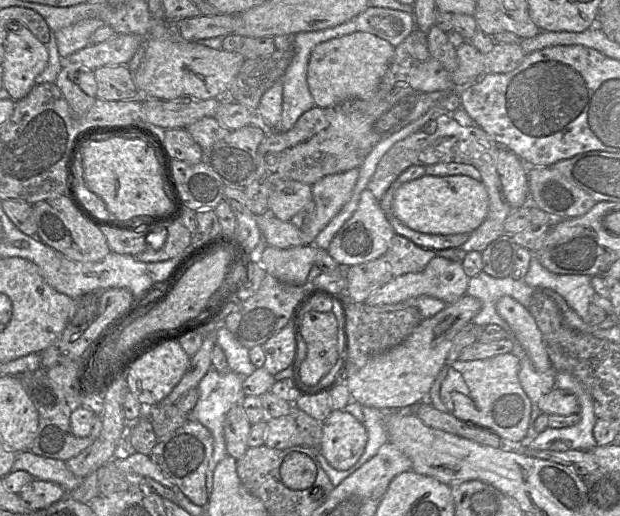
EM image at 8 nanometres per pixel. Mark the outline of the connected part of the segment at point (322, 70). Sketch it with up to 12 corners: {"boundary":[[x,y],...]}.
{"boundary":[[366,32],[318,44],[315,105],[372,99],[394,53]]}

